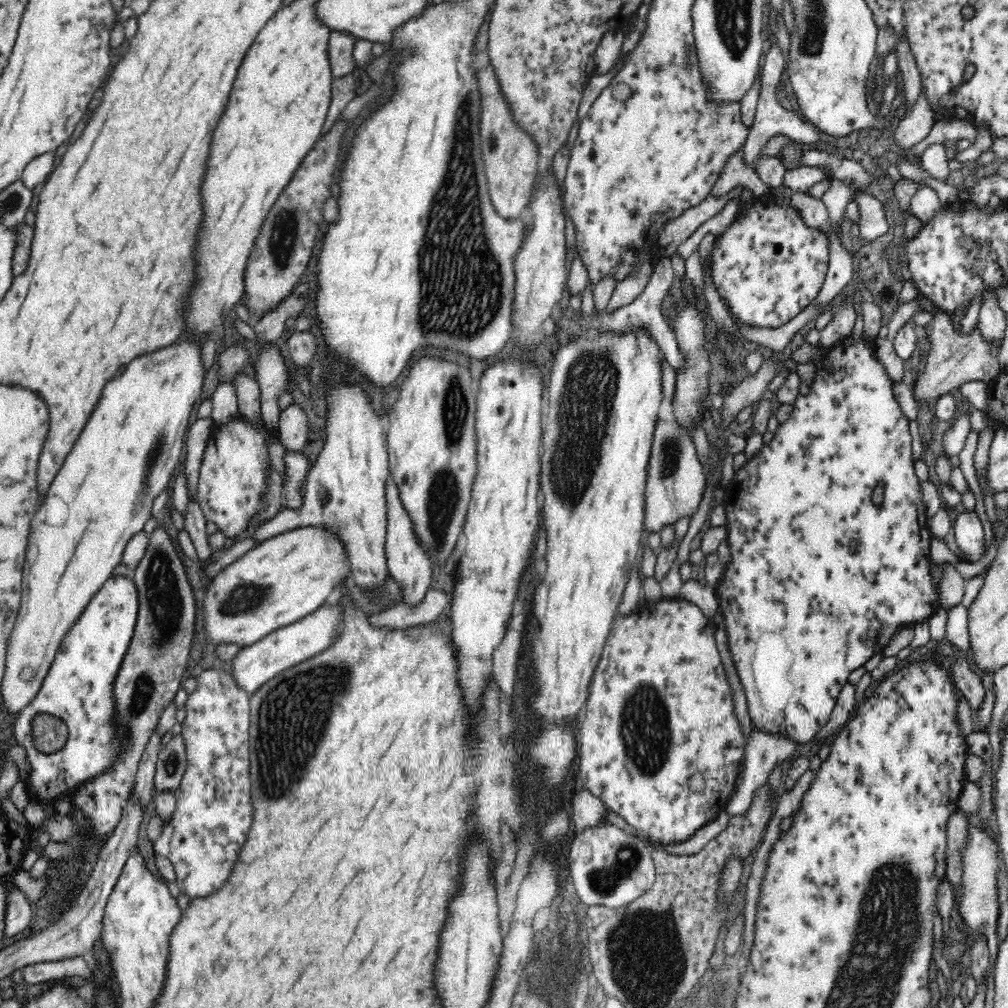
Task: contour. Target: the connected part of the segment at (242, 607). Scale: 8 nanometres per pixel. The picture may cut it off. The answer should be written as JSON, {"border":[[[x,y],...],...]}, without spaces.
{"border":[[[298,527],[263,540],[218,572],[204,590],[202,610],[205,638],[215,646],[236,644],[240,648],[254,644],[262,640],[262,637],[312,614],[326,604],[334,597],[334,588],[344,578],[350,579],[350,573],[344,545],[328,529]]]}

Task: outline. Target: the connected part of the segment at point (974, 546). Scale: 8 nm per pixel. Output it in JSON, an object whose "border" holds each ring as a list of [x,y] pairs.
{"border":[[[974,509],[955,512],[953,517],[952,526],[955,540],[960,547],[959,553],[966,556],[962,560],[965,562],[980,560],[984,554],[984,530],[980,517]]]}

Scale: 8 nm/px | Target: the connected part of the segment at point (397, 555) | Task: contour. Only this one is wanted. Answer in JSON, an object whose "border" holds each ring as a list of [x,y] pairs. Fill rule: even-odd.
{"border":[[[388,478],[386,488],[387,515],[389,518],[386,535],[386,556],[389,574],[396,581],[398,589],[400,589],[400,601],[411,608],[416,608],[423,602],[426,593],[430,589],[433,565],[430,559],[428,559],[426,551],[416,541],[410,517],[408,517],[408,513],[402,507],[398,487],[392,482],[392,478]]]}

